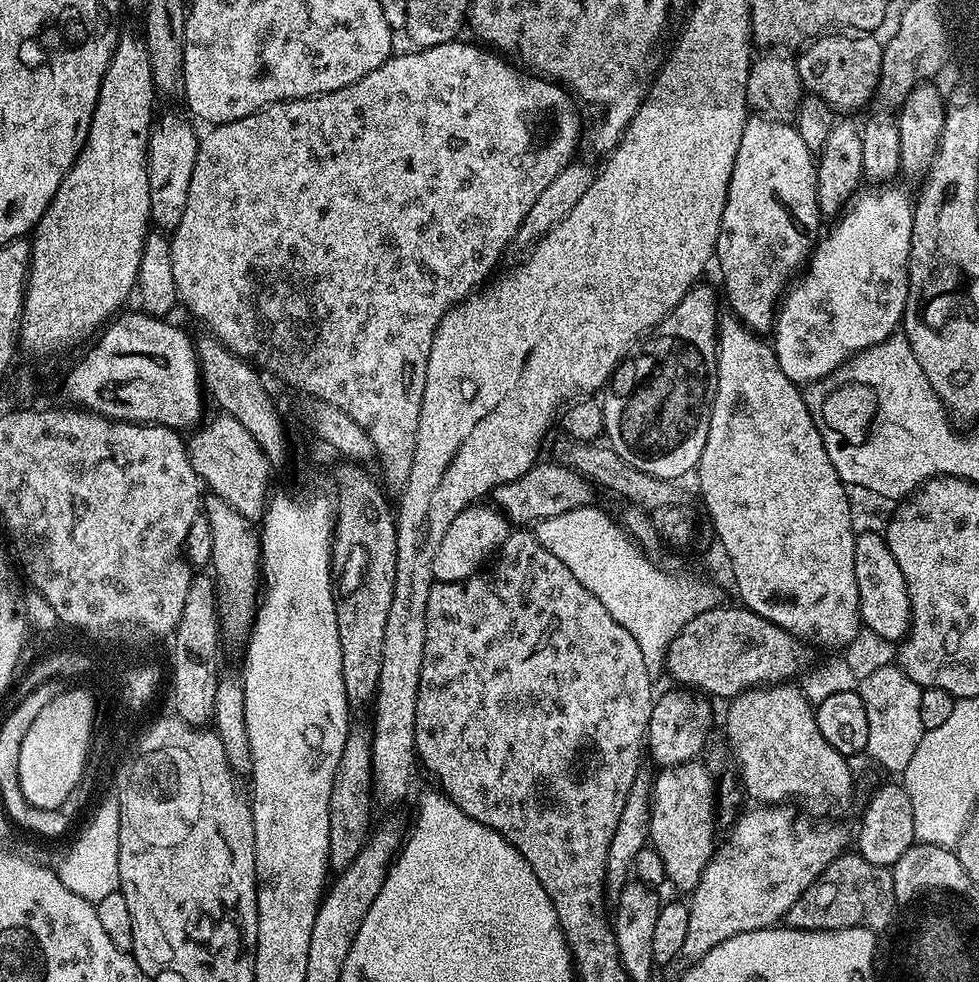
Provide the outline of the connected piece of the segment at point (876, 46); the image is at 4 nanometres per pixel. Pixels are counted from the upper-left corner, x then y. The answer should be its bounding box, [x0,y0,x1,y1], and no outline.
[795,34,884,114]

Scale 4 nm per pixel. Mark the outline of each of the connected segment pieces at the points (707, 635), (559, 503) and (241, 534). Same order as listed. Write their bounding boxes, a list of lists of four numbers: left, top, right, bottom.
[[670,607,805,698],[494,462,597,526],[202,494,262,637]]

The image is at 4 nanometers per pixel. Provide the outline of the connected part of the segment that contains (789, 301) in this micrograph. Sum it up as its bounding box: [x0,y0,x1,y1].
[774,186,914,386]

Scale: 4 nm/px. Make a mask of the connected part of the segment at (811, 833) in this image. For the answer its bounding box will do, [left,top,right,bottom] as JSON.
[680,803,849,962]

